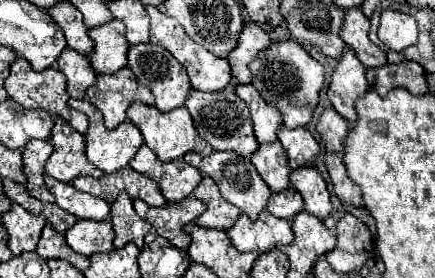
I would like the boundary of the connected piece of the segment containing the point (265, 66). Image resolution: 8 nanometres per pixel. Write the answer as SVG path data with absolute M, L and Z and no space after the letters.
M287 39L287 41L273 41L267 49L263 49L261 53L257 53L257 59L253 59L249 63L249 69L251 69L251 85L261 93L261 97L275 105L281 115L283 115L283 125L287 129L295 129L295 127L305 127L309 121L311 121L311 115L313 115L313 109L317 105L317 99L319 99L319 89L323 85L323 77L325 77L325 71L323 71L323 65L319 61L315 61L295 39Z

